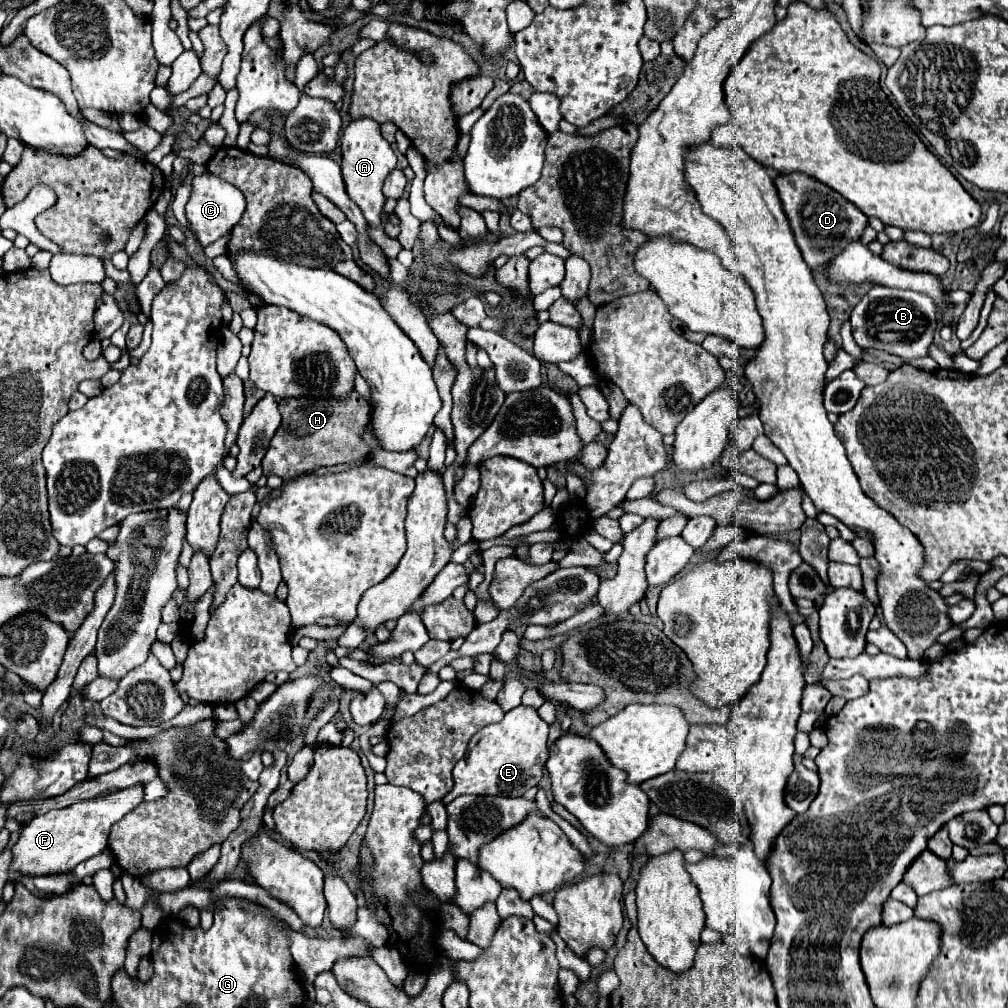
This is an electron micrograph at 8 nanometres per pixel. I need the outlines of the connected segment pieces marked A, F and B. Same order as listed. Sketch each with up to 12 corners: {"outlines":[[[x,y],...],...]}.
{"outlines":[[[380,124],[342,134],[346,192],[370,226],[382,224],[382,186],[396,154]],[[144,782],[32,818],[10,880],[100,854]],[[872,286],[850,314],[860,348],[926,356],[936,308]]]}

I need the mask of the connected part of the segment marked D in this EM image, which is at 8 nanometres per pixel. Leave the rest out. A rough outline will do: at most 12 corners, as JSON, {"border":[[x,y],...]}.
{"border":[[778,174],[784,212],[812,270],[868,224],[808,174]]}

